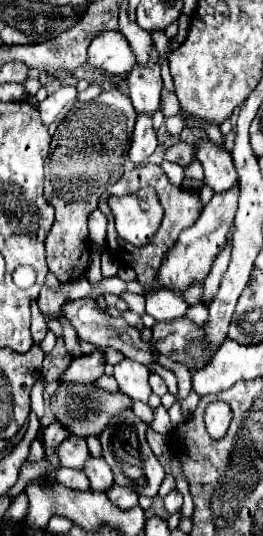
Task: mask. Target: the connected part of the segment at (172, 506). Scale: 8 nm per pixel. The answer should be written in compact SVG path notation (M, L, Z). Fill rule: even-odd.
M173 490L173 492L169 492L169 494L165 496L165 510L167 510L167 514L179 512L181 506L183 506L183 496L181 496L177 490Z

